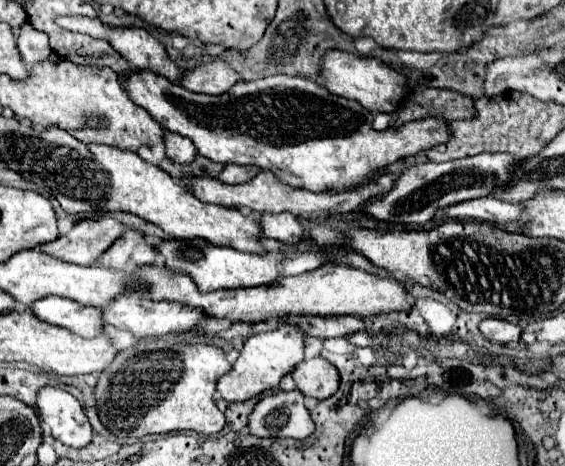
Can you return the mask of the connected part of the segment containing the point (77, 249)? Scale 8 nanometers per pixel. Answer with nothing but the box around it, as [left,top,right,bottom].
[38,217,126,267]

